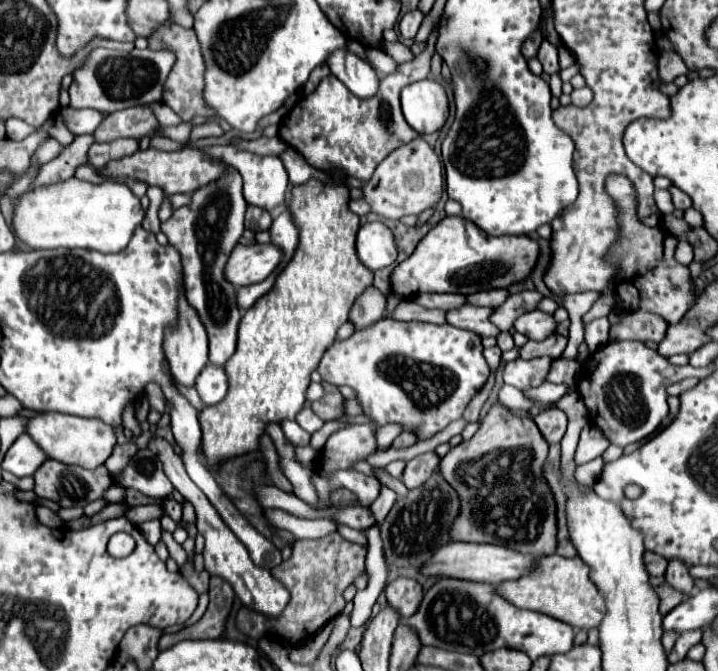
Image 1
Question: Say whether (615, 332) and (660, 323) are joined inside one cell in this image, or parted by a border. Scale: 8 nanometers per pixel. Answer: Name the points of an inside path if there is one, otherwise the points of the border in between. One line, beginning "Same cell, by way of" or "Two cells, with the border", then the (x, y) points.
Same cell, by way of (627, 321)

